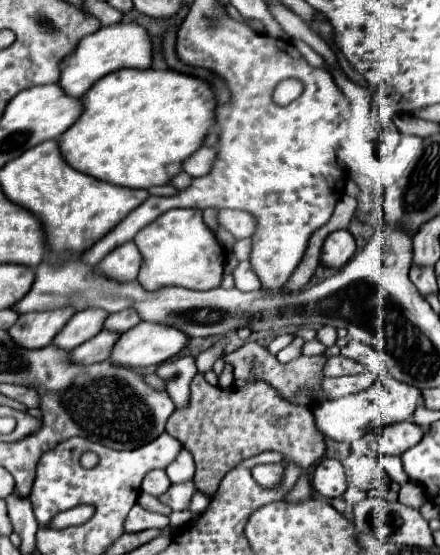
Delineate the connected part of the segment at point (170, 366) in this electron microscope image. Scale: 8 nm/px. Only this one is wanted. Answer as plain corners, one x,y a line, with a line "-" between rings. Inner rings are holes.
182,356
168,360
158,366
156,374
166,380
166,392
172,398
172,402
182,408
190,396
190,380
196,374
196,360
194,356

